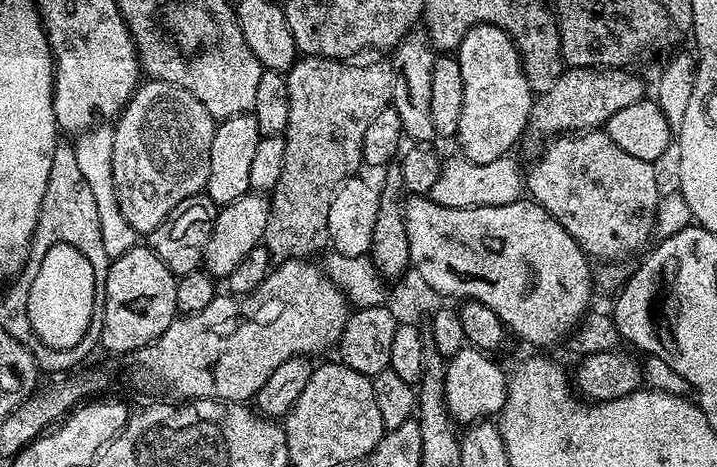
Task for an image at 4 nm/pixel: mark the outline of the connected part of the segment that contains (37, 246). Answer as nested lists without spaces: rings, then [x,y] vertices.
[[[56,147],[54,158],[50,162],[50,178],[46,182],[46,194],[42,198],[38,222],[32,235],[32,247],[28,249],[28,261],[36,262],[40,254],[56,242],[72,242],[74,246],[78,246],[76,242],[80,242],[80,250],[82,254],[86,254],[86,258],[90,258],[93,262],[95,260],[110,262],[105,249],[88,254],[88,240],[102,240],[102,222],[92,222],[94,218],[98,218],[98,205],[94,203],[94,194],[90,190],[90,185],[86,183],[86,178],[82,178],[75,147]]]

